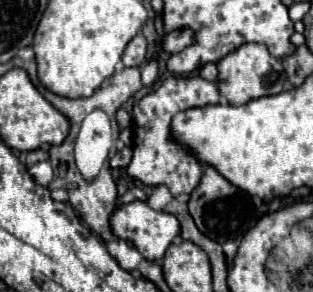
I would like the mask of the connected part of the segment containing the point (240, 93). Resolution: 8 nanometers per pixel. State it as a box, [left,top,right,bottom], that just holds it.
[217,42,287,106]

